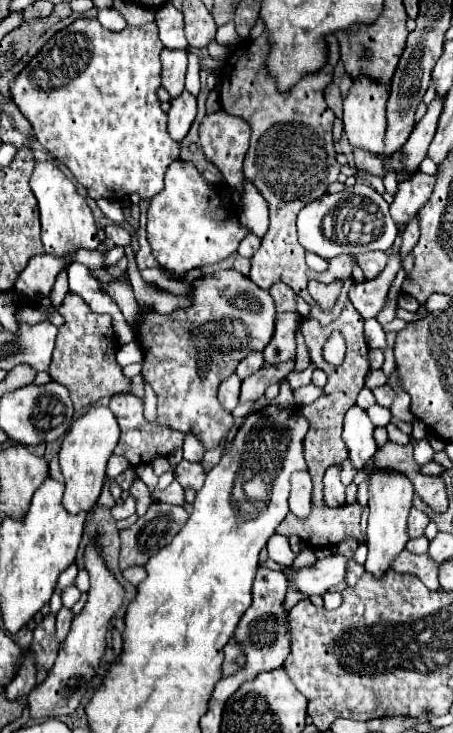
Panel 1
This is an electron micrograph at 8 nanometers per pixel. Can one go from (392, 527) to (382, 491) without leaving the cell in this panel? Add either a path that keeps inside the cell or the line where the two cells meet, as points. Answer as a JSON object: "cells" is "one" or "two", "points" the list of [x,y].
{"cells":"one","points":[[380,510]]}

